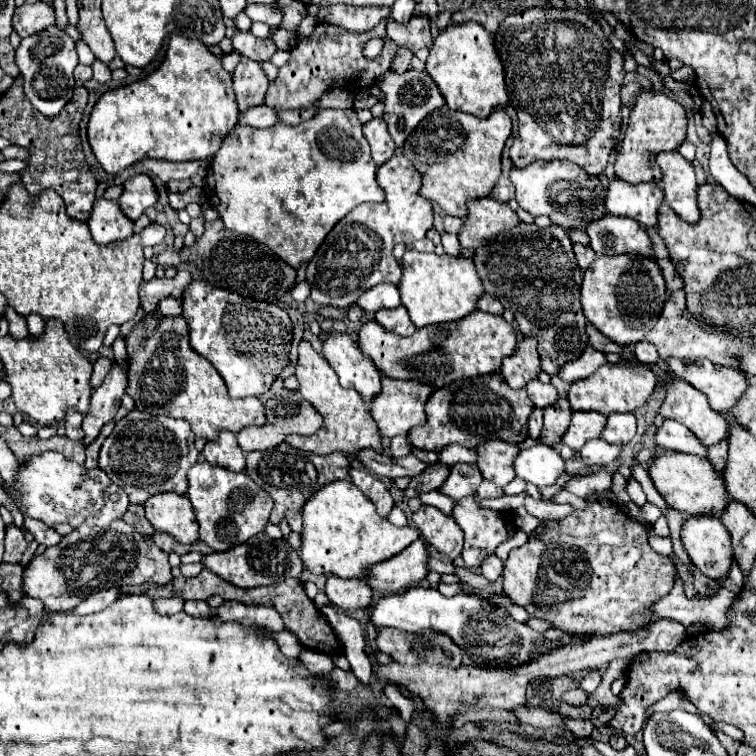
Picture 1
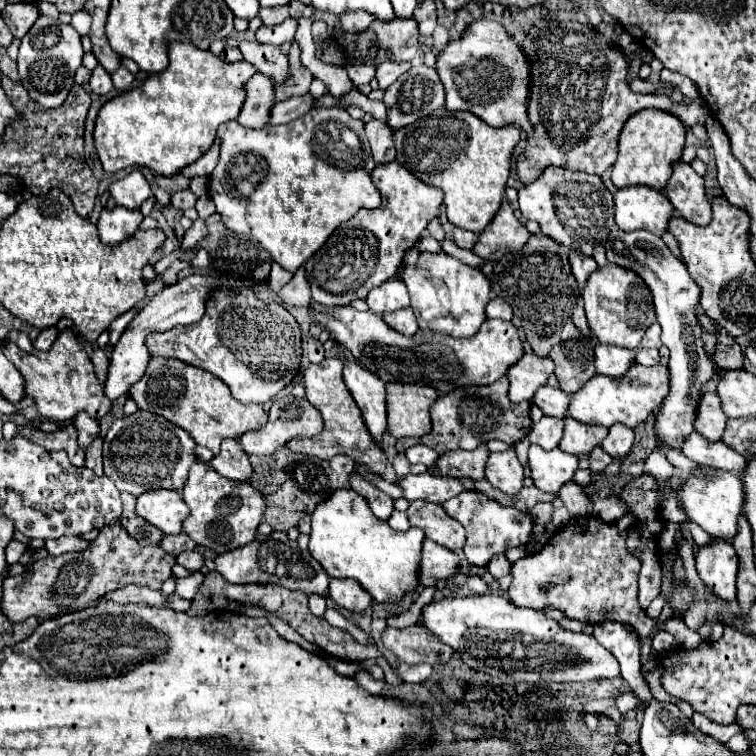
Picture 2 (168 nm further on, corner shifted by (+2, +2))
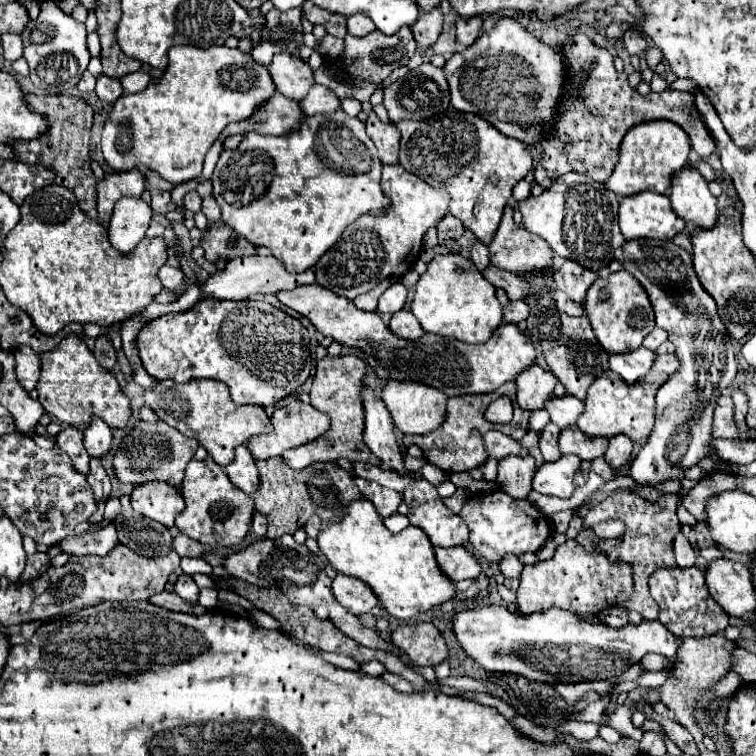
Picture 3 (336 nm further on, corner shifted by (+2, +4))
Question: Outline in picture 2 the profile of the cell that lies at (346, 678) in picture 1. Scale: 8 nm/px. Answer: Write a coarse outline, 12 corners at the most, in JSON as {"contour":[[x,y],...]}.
{"contour":[[366,670],[352,678],[370,694],[380,694],[384,680],[374,680]]}

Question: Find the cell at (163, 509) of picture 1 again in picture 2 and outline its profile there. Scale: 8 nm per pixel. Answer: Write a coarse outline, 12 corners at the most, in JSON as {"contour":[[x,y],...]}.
{"contour":[[178,492],[138,496],[136,512],[164,534],[180,534],[188,506]]}

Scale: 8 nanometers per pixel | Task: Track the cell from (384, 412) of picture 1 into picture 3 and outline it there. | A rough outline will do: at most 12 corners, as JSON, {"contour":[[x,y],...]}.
{"contour":[[388,380],[382,400],[404,434],[430,434],[446,416],[444,392]]}

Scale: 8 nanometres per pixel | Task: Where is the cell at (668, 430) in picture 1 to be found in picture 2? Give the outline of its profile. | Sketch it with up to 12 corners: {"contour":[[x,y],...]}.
{"contour":[[698,432],[684,438],[682,454],[700,466],[740,472],[746,458]]}

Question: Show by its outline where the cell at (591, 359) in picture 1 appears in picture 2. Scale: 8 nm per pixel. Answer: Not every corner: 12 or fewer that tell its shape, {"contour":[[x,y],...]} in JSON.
{"contour":[[596,344],[596,374],[624,376],[634,352]]}

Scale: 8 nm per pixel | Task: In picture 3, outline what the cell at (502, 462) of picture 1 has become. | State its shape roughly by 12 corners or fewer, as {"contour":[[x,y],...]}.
{"contour":[[506,456],[498,486],[528,498],[536,464],[532,456]]}

